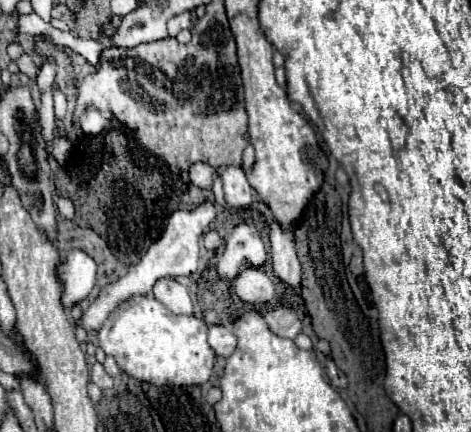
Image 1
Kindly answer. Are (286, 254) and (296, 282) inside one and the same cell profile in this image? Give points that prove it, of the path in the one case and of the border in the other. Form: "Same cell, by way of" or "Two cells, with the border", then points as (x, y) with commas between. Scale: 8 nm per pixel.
Same cell, by way of (294, 264)

